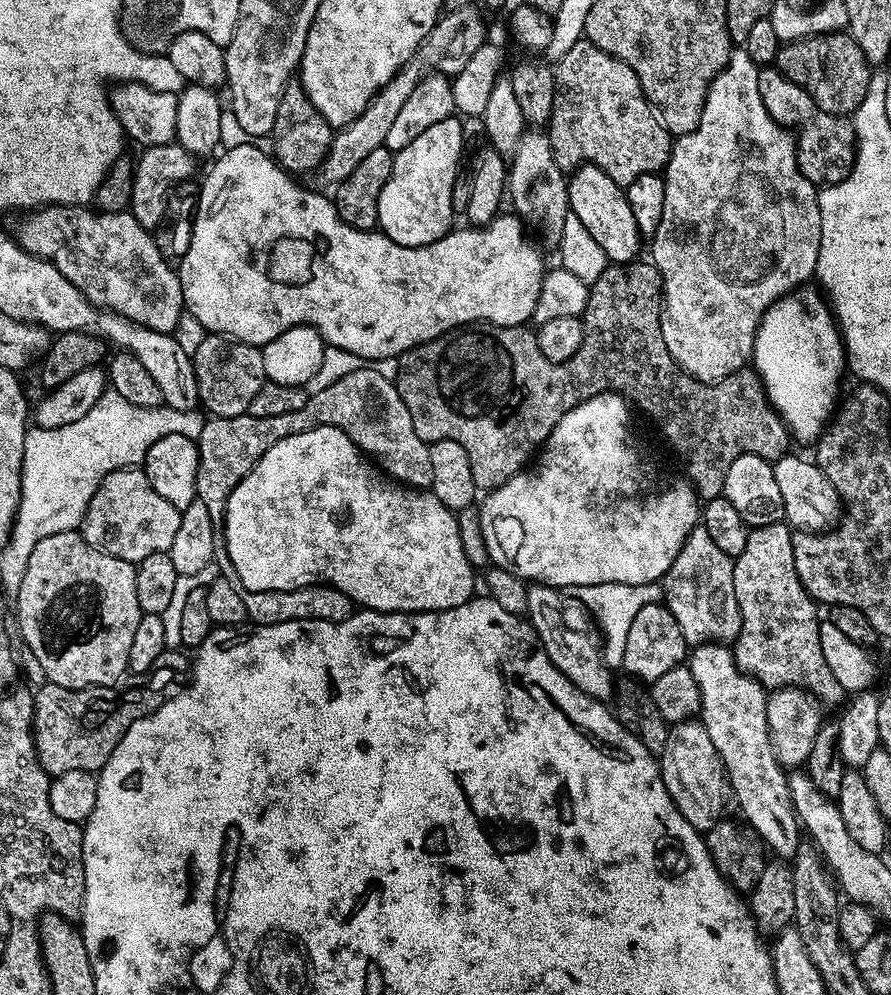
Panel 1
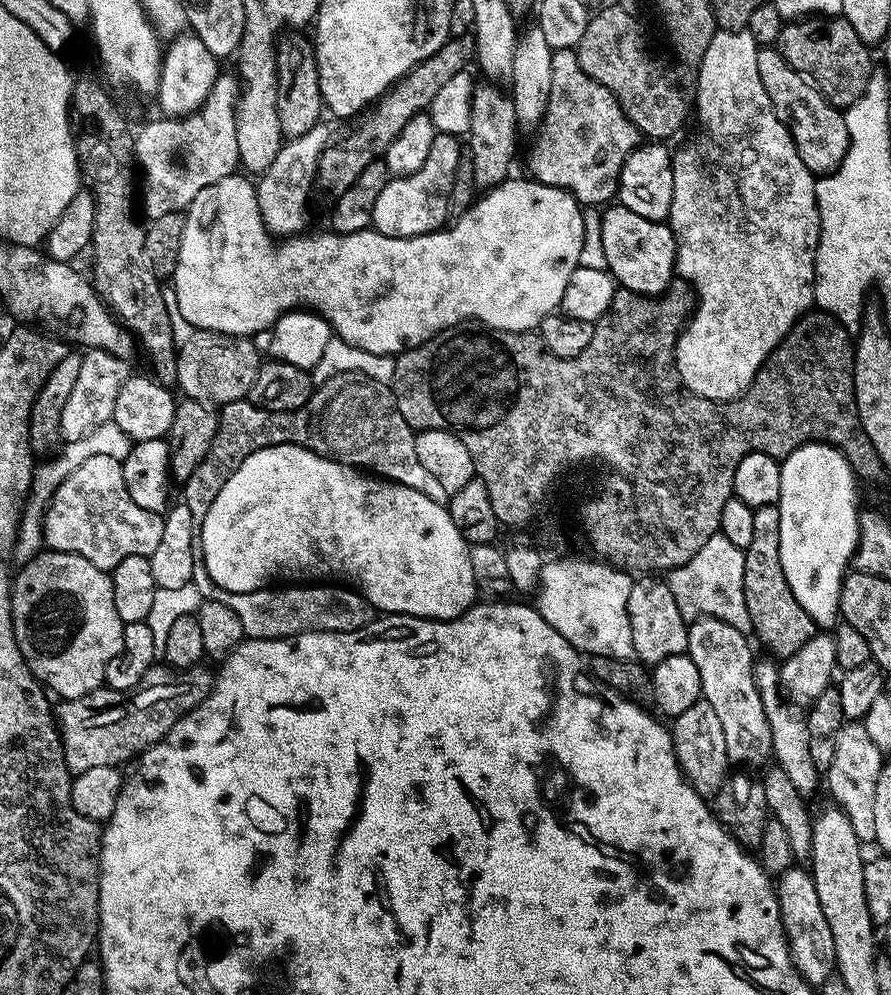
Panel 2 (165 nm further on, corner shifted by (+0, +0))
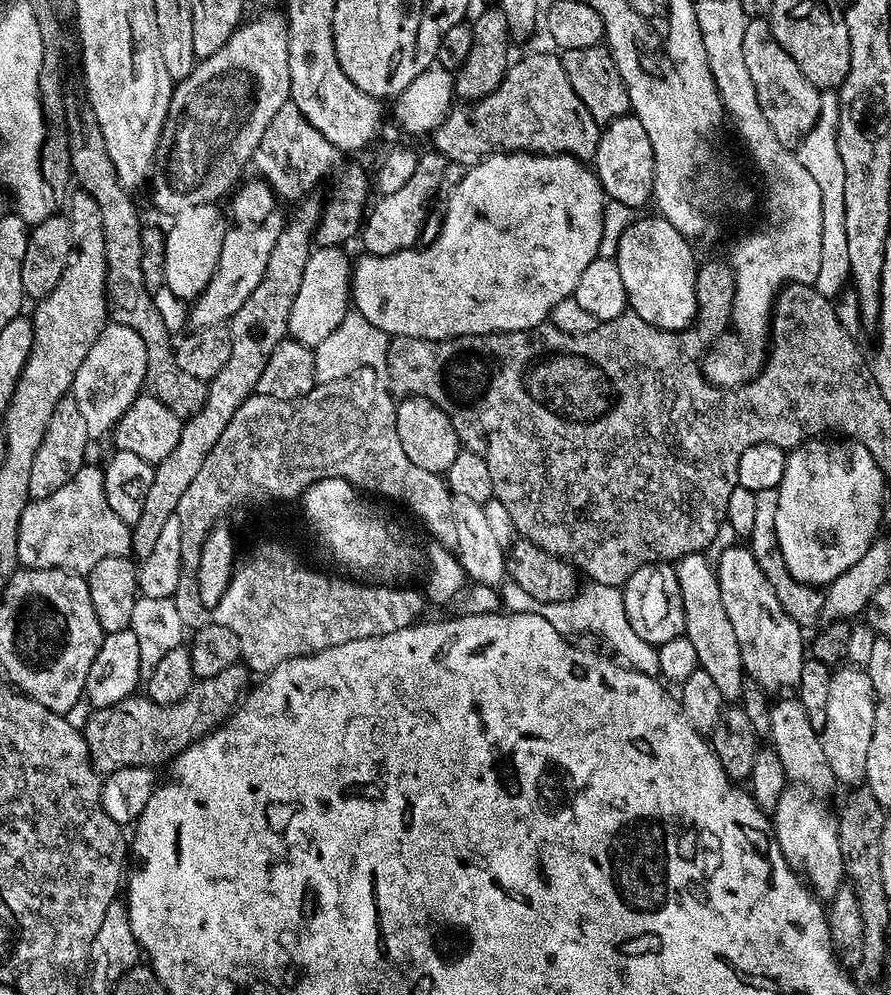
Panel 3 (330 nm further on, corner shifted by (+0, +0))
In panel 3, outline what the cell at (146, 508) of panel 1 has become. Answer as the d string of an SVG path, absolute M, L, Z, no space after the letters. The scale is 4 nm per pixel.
M100 466L80 468L66 486L58 486L54 494L29 502L18 522L18 561L26 568L65 568L87 574L102 558L128 556L131 550L131 527L110 510Z

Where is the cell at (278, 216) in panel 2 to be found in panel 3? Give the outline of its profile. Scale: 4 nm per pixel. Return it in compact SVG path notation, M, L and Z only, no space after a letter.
M274 210L258 226L229 227L223 238L222 251L214 274L189 307L188 322L193 329L219 327L232 319L239 307L249 298L251 291L258 286L259 279L266 270L267 259L270 258L278 234L283 232L285 223L285 217L280 217L279 211Z

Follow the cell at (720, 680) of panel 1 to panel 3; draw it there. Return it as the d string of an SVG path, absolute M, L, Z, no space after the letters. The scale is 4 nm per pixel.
M695 552L675 561L676 577L680 583L684 607L684 635L690 638L698 653L700 668L714 678L714 686L725 698L739 697L746 679L742 666L742 650L738 650L738 638L722 606L722 590L718 590L715 567L708 564L707 555Z

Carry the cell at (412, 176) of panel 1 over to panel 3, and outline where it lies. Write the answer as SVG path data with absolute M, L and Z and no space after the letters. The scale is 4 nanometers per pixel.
M428 150L425 156L417 155L413 176L395 194L380 196L377 204L371 205L362 224L363 251L367 255L389 256L395 252L403 252L405 248L413 247L419 241L416 239L424 228L424 215L428 212L428 203L431 202L432 195L439 190L447 168L450 168L449 161L444 159L441 152Z

